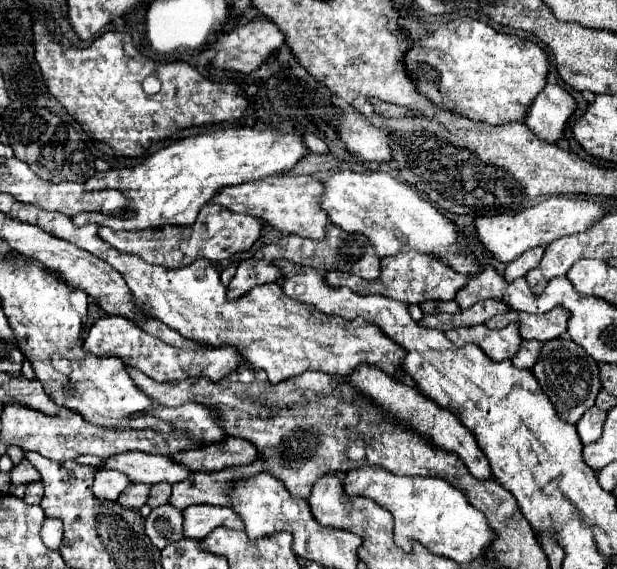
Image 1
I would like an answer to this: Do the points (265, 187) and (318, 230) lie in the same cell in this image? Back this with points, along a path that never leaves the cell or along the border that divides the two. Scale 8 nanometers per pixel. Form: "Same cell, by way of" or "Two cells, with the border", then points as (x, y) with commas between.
Same cell, by way of (308, 215)

